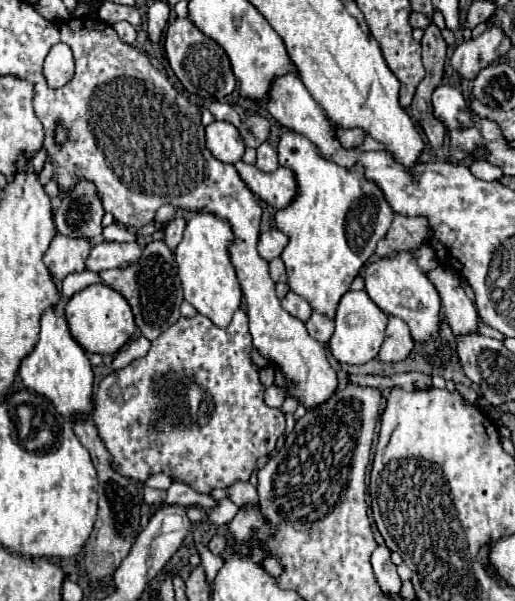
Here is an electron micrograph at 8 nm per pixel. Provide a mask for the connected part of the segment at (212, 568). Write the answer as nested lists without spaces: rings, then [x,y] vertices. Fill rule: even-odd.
[[[196,543],[196,551],[200,553],[200,557],[202,557],[202,565],[204,565],[204,569],[206,569],[206,573],[208,573],[208,579],[212,581],[214,579],[214,575],[216,575],[216,571],[222,567],[222,557],[214,557],[202,543]]]

